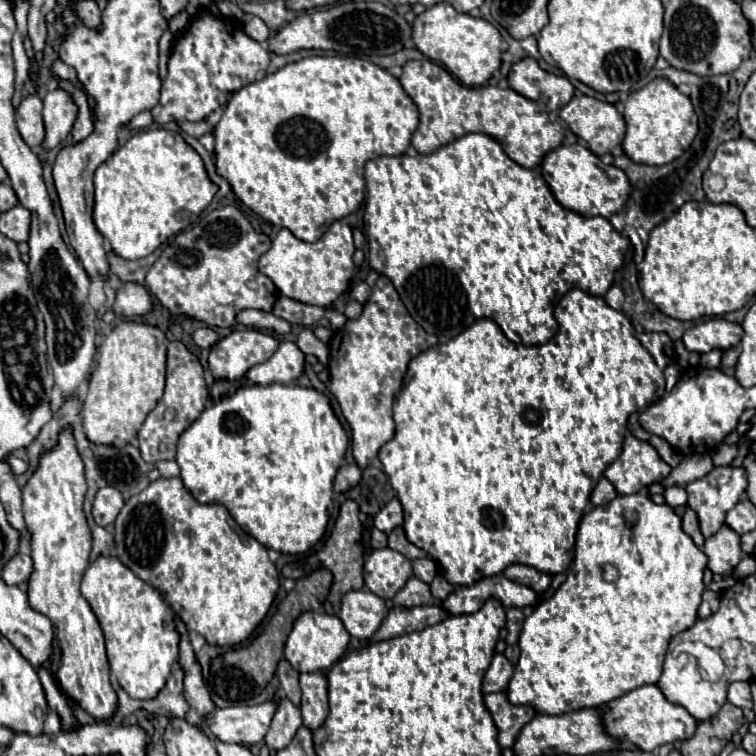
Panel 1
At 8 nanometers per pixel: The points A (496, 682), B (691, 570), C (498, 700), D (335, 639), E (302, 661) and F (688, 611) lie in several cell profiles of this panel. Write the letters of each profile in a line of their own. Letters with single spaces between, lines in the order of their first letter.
A
B F
C
D E

